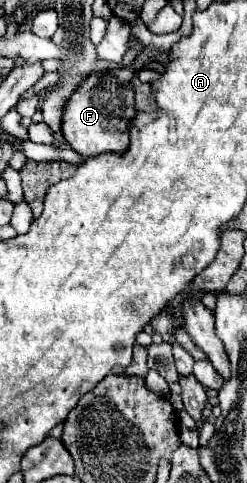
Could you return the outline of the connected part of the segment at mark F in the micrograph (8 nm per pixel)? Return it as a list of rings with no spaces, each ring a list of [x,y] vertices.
[[[130,63],[130,65],[118,65],[114,69],[108,69],[108,71],[96,71],[92,75],[88,75],[84,79],[84,83],[80,85],[80,89],[76,89],[76,93],[70,97],[68,101],[68,109],[64,109],[64,125],[62,125],[62,133],[68,141],[68,145],[78,151],[80,155],[84,157],[96,157],[100,153],[124,153],[124,149],[128,149],[128,125],[130,121],[136,117],[136,109],[134,109],[134,89],[132,89],[132,79],[134,79],[134,73],[142,71],[142,69],[148,69],[148,63],[142,63],[142,65],[136,65],[136,63]]]

